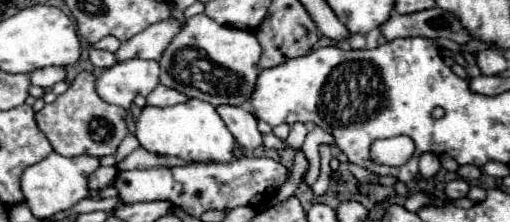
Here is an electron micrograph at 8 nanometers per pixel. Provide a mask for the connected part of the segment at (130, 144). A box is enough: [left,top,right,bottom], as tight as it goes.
[115,136,139,164]

